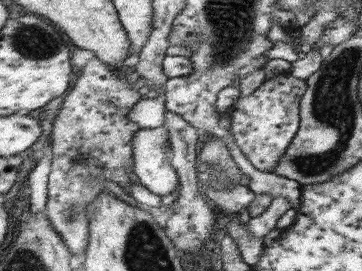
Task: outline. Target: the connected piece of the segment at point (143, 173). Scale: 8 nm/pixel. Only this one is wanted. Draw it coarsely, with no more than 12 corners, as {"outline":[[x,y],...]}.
{"outline":[[166,126],[134,135],[134,173],[160,198],[181,186]]}

